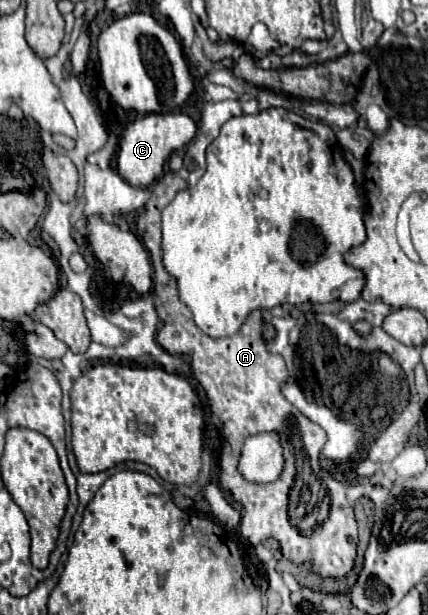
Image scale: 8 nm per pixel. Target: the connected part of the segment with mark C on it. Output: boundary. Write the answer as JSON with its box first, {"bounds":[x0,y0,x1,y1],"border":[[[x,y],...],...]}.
{"bounds":[118,113,196,187],"border":[[[148,113],[128,125],[124,139],[120,141],[118,149],[118,173],[128,179],[134,187],[148,187],[154,179],[162,175],[164,161],[170,157],[172,151],[182,149],[188,145],[196,135],[196,123],[184,113],[170,113],[170,115],[156,115]]]}

